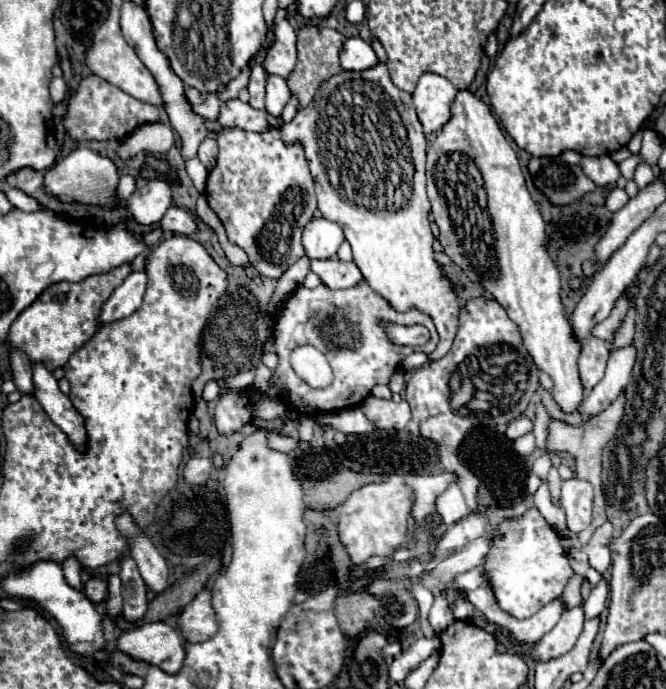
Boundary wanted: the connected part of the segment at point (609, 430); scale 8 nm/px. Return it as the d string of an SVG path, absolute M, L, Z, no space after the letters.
M625 390L609 406L609 410L605 410L605 414L601 414L601 418L593 418L593 422L583 422L579 426L567 426L567 424L557 422L557 420L549 422L547 450L549 452L569 452L571 456L575 456L577 458L577 478L579 480L587 480L593 486L593 492L595 492L595 496L593 496L593 522L591 522L593 530L607 522L607 516L605 516L605 494L603 494L603 486L601 486L601 454L603 454L605 444L619 430L623 414L625 414Z

